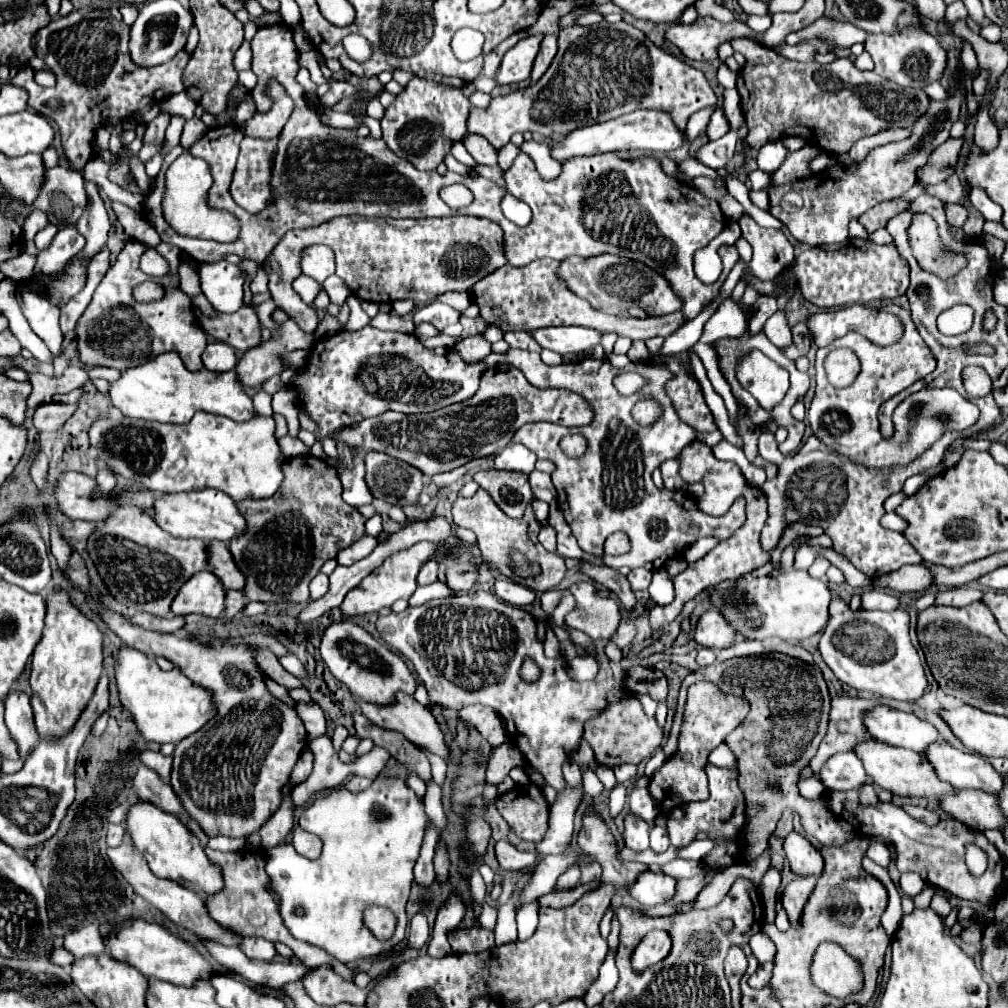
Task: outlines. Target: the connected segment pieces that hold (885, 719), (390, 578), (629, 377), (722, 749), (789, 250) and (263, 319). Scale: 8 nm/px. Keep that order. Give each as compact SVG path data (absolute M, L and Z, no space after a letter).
M890 707L872 709L864 723L878 741L892 747L912 749L920 755L928 749L928 745L944 741L932 723L918 719L914 713L896 711Z
M420 541L420 543L412 545L410 549L400 551L400 553L396 553L396 555L388 557L388 559L386 559L378 569L374 569L356 589L352 589L352 591L346 595L344 603L340 605L342 613L344 613L344 615L350 615L350 617L354 617L354 615L366 615L366 613L378 613L382 607L392 607L392 603L398 601L398 599L410 599L410 595L412 595L412 593L416 591L416 587L418 587L418 585L416 585L416 577L418 577L420 567L422 567L426 561L430 561L430 559L446 557L446 555L452 553L456 547L458 547L456 541L454 541L454 543L448 543L446 549L440 547L440 545L436 545L436 543Z
M623 372L616 375L613 383L618 392L630 395L640 390L645 384L645 380L636 373Z
M722 743L720 747L716 747L712 753L710 753L710 763L714 763L716 767L722 767L722 769L738 769L736 765L736 757L734 753L728 749L726 743Z
M740 217L742 237L752 245L749 271L762 281L772 281L794 263L794 247L778 229L764 229L752 217Z
M267 300L263 302L262 305L254 305L254 303L250 301L250 303L248 303L248 307L252 307L252 309L256 311L256 315L260 317L260 323L262 323L262 325L266 325L272 333L278 329L278 323L274 323L274 321L270 319L270 313L276 309L276 304L273 300Z

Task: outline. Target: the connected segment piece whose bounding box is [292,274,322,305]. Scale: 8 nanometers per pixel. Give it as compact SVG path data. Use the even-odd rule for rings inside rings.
M301 274L294 280L292 287L294 287L294 290L302 297L302 301L307 305L312 305L314 297L322 291L322 285L320 283L316 283L312 277L304 274Z

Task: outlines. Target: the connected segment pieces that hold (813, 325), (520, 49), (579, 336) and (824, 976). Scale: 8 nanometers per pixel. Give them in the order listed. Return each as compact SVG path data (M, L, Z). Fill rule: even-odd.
M850 305L850 307L844 307L840 311L820 311L820 313L812 313L806 317L806 325L814 337L814 343L818 347L826 347L830 345L834 339L838 337L844 337L846 333L850 331L856 331L864 337L868 337L868 341L872 341L874 345L892 345L896 343L904 329L902 329L902 323L896 315L892 313L884 313L884 311L876 311L876 309L870 309L870 307L864 307L864 305Z
M542 33L540 35L530 35L522 41L518 41L512 49L508 49L504 59L502 59L502 65L498 69L496 81L500 85L508 85L508 83L518 83L518 81L528 79L542 39L544 39Z
M546 327L532 331L532 335L542 349L550 349L560 355L584 355L602 343L604 333L588 327Z
M822 943L818 947L818 951L812 957L810 973L812 973L814 985L836 999L846 999L862 991L864 987L860 961L846 955L834 943ZM848 981L852 985L852 991L848 991Z

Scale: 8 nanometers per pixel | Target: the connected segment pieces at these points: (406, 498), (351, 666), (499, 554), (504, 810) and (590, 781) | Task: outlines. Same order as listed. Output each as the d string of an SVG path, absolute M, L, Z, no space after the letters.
M366 453L366 485L376 499L406 507L416 505L422 491L422 473L384 453Z
M352 621L330 625L322 635L320 653L330 673L340 679L360 701L388 707L396 703L396 693L414 695L416 691L418 683L410 673L406 661Z
M478 489L478 493L470 499L456 499L454 507L452 507L452 515L454 515L454 523L466 529L472 529L478 537L480 543L480 551L482 555L488 559L488 563L492 567L496 567L500 573L504 573L506 577L512 577L514 571L510 569L510 553L518 551L520 555L526 557L526 561L530 563L538 563L540 565L540 575L534 577L534 591L548 591L548 589L556 589L560 585L560 581L564 579L564 573L567 568L565 565L564 557L548 553L540 541L538 541L538 531L540 531L540 523L536 521L530 505L524 513L524 517L520 519L512 519L508 517L496 503L492 503L492 497L484 491Z
M534 783L516 785L512 791L496 797L496 807L520 839L536 843L546 833L546 799Z
M592 761L592 763L590 763L590 769L582 773L582 775L584 775L584 793L586 793L586 795L592 795L592 797L596 797L598 793L602 793L602 783L598 781L598 777L596 777L596 773L594 773L596 767L598 767L598 763Z

